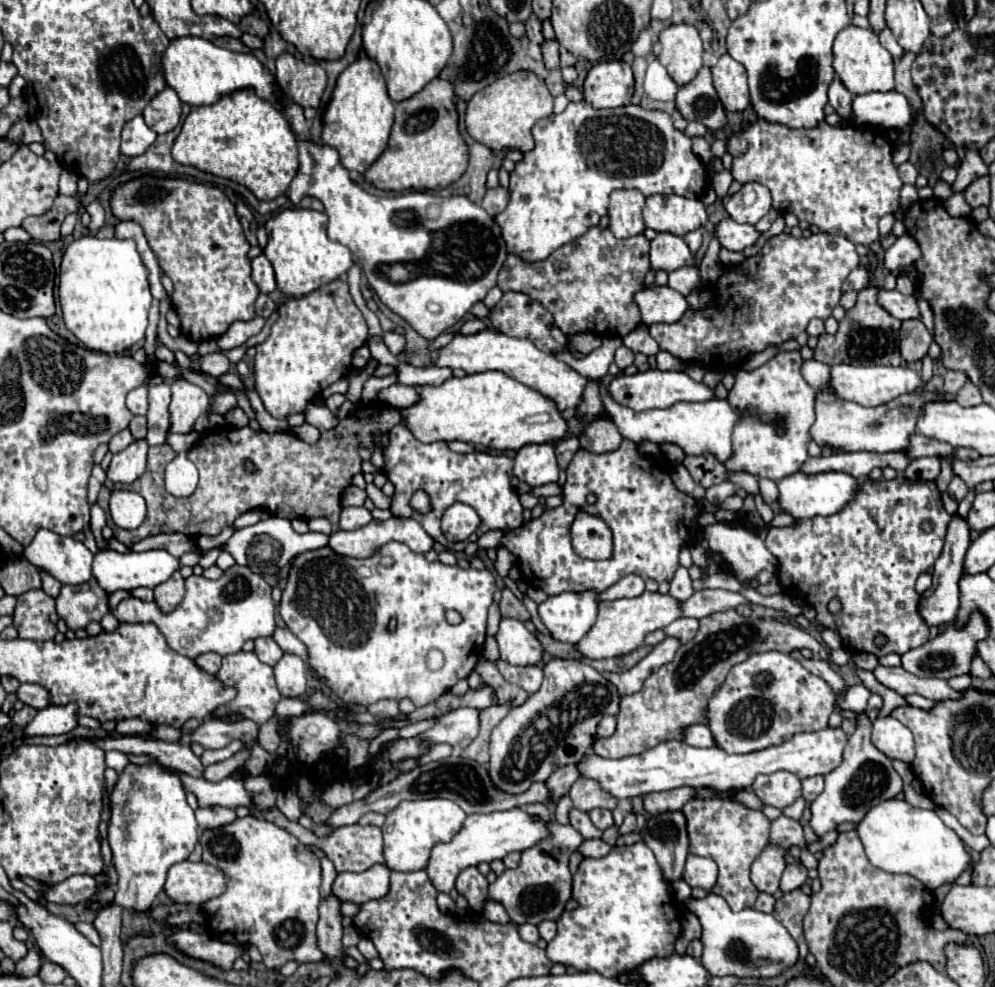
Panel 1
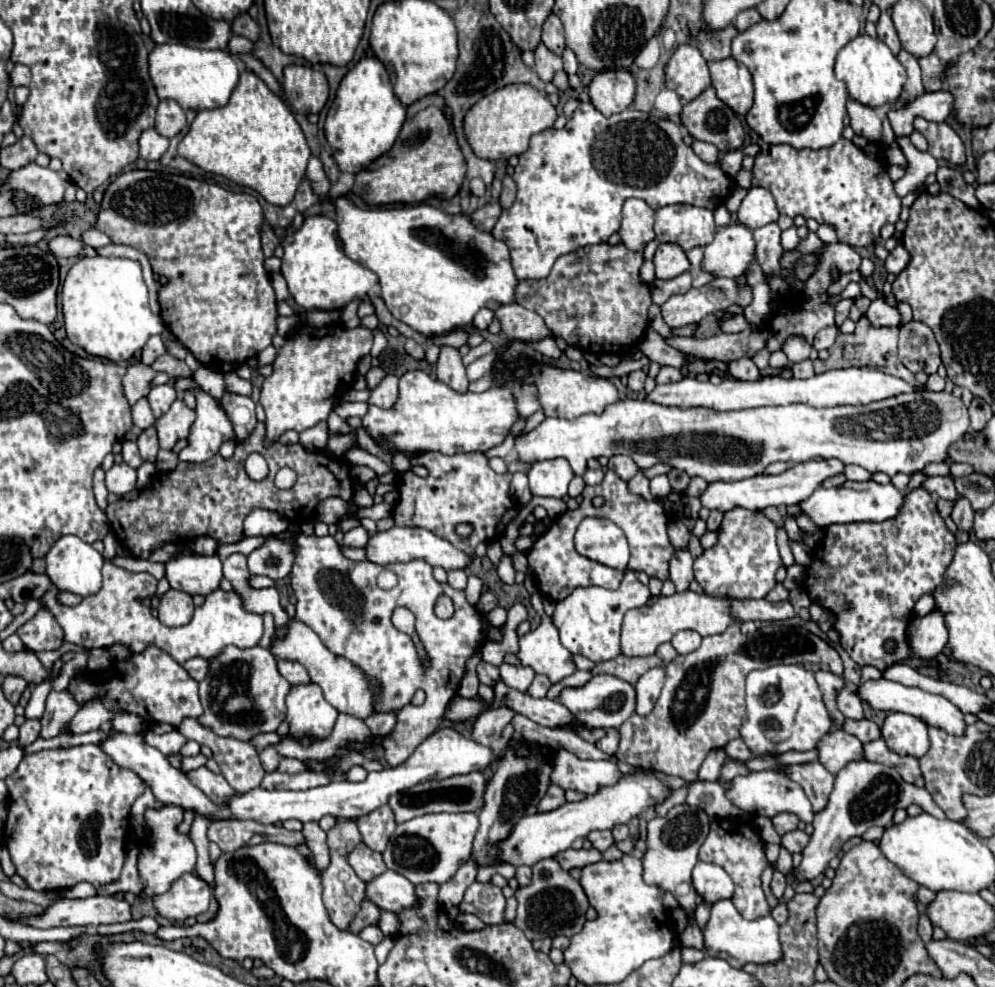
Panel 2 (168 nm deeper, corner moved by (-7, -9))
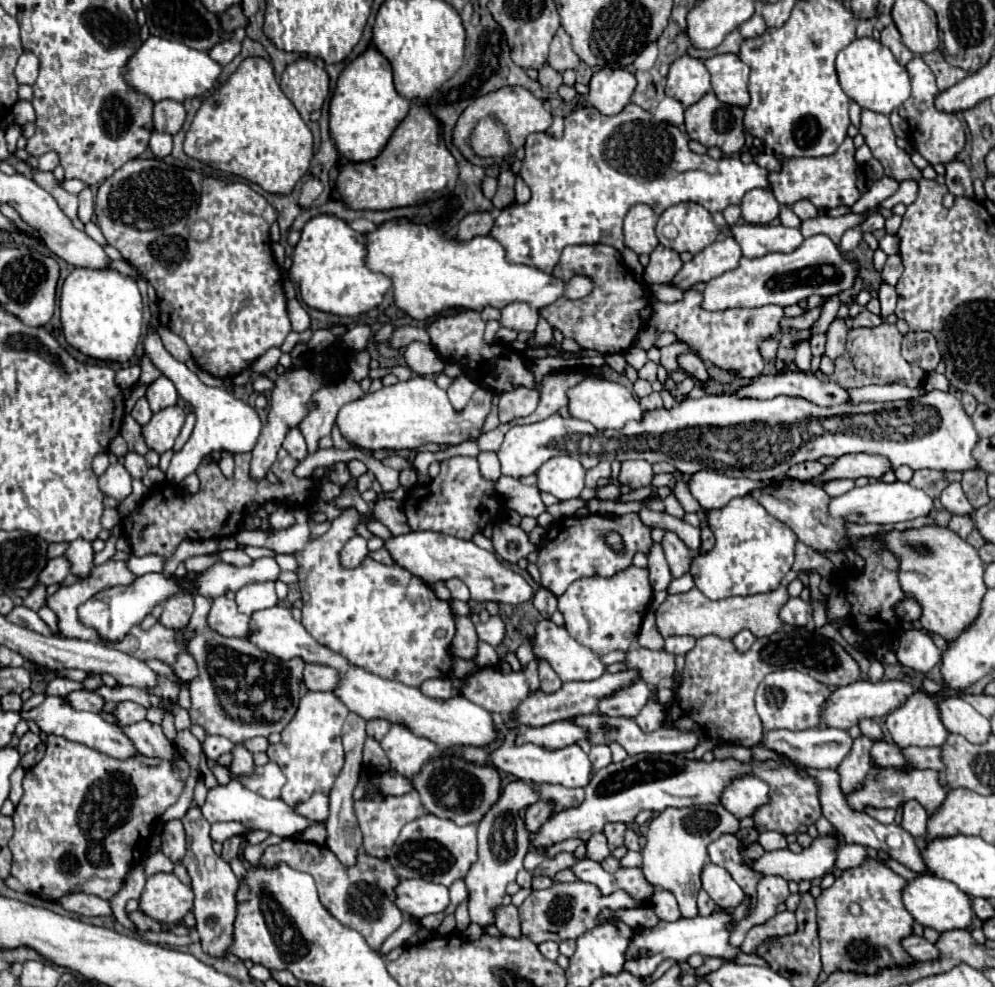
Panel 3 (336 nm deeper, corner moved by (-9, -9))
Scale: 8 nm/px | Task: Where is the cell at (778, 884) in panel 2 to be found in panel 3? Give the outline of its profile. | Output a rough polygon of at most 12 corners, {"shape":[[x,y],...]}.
{"shape":[[763,876],[757,884],[757,906],[731,934],[739,946],[753,926],[773,918],[789,896],[787,880]]}

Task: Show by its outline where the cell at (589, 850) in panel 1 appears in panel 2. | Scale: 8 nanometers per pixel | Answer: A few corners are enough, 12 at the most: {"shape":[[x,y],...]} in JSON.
{"shape":[[573,850],[553,856],[563,870],[599,862],[601,852]]}

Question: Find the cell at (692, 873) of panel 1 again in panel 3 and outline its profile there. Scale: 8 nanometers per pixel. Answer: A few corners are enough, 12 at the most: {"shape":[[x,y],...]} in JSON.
{"shape":[[715,864],[701,872],[703,890],[719,908],[737,908],[743,890]]}

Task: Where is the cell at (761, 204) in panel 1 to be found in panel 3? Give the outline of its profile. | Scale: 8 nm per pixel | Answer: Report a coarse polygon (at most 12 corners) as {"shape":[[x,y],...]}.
{"shape":[[765,188],[743,196],[743,220],[769,224],[779,202]]}

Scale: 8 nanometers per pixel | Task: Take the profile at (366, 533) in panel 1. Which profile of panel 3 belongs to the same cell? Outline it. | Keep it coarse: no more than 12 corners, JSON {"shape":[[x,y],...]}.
{"shape":[[441,532],[385,542],[429,586],[459,578],[479,602],[521,604],[527,580],[493,552]]}

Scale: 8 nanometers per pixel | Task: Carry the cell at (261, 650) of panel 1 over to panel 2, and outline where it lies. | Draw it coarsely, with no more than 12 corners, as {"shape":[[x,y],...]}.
{"shape":[[279,660],[279,672],[293,686],[311,678],[299,662]]}

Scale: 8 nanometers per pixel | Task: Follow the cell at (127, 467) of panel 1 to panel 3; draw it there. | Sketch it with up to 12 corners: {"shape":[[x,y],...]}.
{"shape":[[123,464],[99,476],[103,494],[117,502],[131,494],[131,476]]}

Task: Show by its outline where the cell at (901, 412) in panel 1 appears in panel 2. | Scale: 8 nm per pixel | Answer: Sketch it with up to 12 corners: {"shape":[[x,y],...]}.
{"shape":[[961,398],[719,412],[619,400],[545,418],[519,462],[627,454],[707,482],[837,458],[913,474],[969,432]]}

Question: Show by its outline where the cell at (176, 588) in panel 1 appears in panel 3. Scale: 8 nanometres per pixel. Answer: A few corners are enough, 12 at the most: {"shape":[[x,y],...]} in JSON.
{"shape":[[193,596],[165,602],[159,622],[183,630],[193,614]]}

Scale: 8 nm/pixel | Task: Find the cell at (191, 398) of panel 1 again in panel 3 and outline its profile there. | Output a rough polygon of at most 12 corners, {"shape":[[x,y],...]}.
{"shape":[[169,406],[143,426],[151,450],[173,448],[185,424],[185,410]]}

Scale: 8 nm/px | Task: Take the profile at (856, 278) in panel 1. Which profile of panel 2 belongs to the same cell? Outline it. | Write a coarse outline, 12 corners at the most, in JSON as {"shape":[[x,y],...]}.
{"shape":[[841,300],[835,306],[835,326],[847,320],[853,300]]}

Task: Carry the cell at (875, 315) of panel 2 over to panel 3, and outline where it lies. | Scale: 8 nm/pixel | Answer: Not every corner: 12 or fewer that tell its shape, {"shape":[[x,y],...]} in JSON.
{"shape":[[861,310],[855,320],[849,320],[851,328],[857,326],[881,326],[885,318]]}

